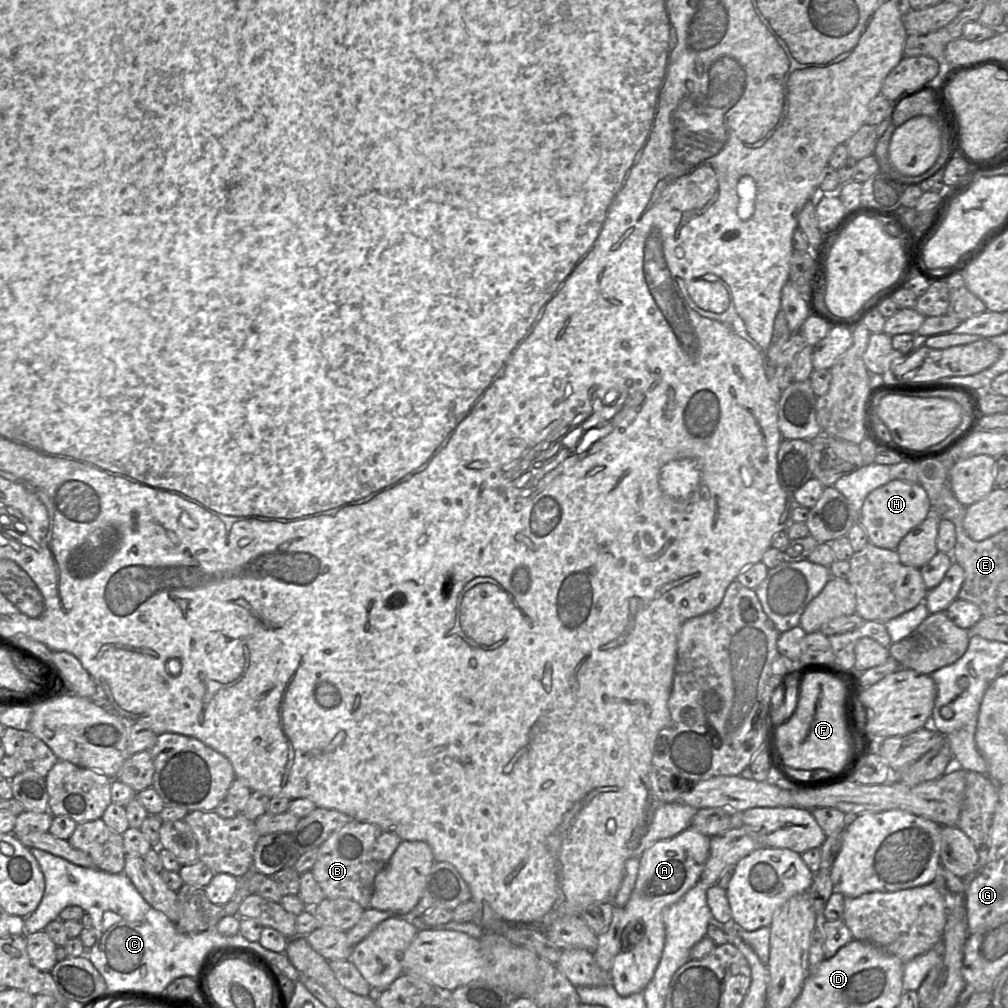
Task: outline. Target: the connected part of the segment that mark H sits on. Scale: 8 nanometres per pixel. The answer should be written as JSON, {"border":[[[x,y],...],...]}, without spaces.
{"border":[[[893,479],[868,494],[860,512],[859,523],[865,529],[871,544],[882,549],[896,550],[900,541],[930,514],[931,502],[919,483]]]}

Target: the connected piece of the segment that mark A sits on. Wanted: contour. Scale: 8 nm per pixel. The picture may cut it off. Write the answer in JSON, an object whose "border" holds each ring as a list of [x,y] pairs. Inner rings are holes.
{"border":[[[690,826],[672,838],[656,842],[640,856],[635,886],[624,906],[628,925],[622,932],[621,950],[610,971],[610,982],[620,996],[643,992],[652,979],[665,942],[662,912],[699,882],[709,853],[710,837]],[[636,925],[640,926],[640,931],[636,930]]]}

